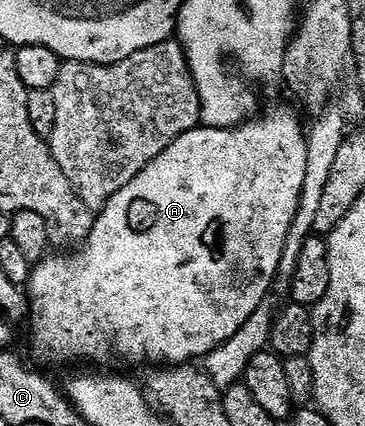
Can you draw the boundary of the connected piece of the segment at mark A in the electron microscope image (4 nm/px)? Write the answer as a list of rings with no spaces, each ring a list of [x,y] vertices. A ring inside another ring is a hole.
[[[277,107],[274,111],[269,111],[265,116],[263,115],[250,119],[248,123],[243,123],[240,127],[199,125],[194,131],[183,133],[168,149],[159,153],[159,157],[155,157],[155,161],[151,161],[151,165],[147,165],[147,169],[143,169],[143,173],[139,173],[139,177],[135,177],[135,181],[131,181],[126,187],[119,189],[119,193],[115,193],[115,197],[111,197],[111,201],[105,203],[105,206],[101,208],[99,214],[93,220],[93,229],[89,238],[84,240],[80,249],[77,249],[82,249],[82,251],[77,251],[74,255],[56,255],[56,253],[53,253],[34,266],[33,277],[27,284],[27,303],[31,308],[31,323],[33,319],[33,355],[35,358],[42,359],[45,363],[77,363],[80,359],[90,359],[93,363],[105,363],[112,355],[122,355],[129,363],[149,362],[153,363],[149,365],[180,365],[182,363],[193,363],[206,355],[210,355],[215,348],[222,347],[228,339],[235,337],[235,333],[239,333],[239,329],[243,329],[247,317],[251,317],[251,313],[255,313],[255,309],[259,309],[259,305],[266,302],[268,295],[265,294],[272,289],[273,279],[278,278],[277,270],[287,241],[287,229],[291,229],[291,221],[295,221],[295,213],[299,209],[299,197],[303,193],[303,179],[307,177],[309,141],[306,128],[304,126],[301,128],[300,117],[289,107]]]

